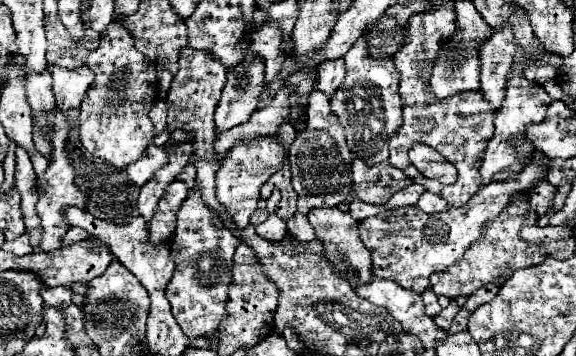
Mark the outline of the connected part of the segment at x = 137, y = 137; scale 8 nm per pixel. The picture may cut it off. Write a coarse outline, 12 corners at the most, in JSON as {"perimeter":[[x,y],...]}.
{"perimeter":[[118,21],[86,65],[80,141],[124,169],[154,137],[156,67]]}

